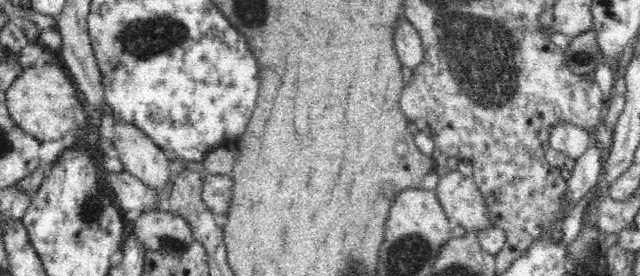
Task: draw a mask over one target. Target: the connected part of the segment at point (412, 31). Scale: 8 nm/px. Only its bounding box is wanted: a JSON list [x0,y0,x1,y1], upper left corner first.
[395,16,425,69]

